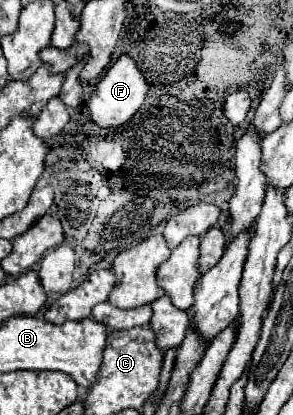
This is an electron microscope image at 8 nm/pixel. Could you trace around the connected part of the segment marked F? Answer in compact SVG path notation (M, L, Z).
M122 54L118 62L104 74L104 78L96 84L92 98L88 100L90 116L134 116L146 100L150 84L144 72L138 68L136 60L130 54Z

